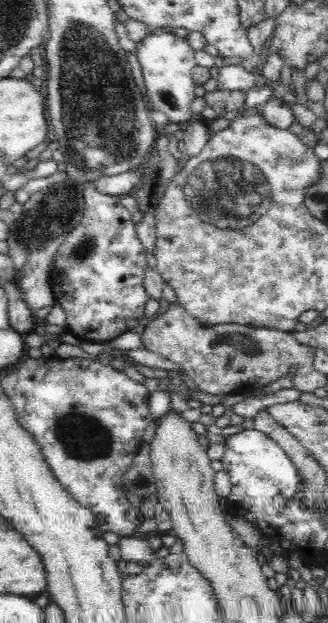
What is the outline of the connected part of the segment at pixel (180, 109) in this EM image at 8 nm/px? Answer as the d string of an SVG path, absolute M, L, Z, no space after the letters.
M173 32L149 33L135 43L135 54L141 67L142 77L148 91L148 97L153 107L165 113L171 122L189 122L194 115L189 110L195 97L195 82L191 78L191 71L195 67L194 49L189 46L185 37L175 36Z

